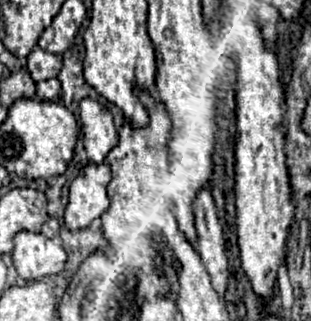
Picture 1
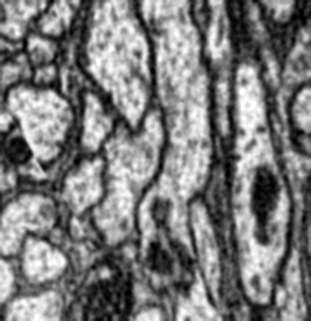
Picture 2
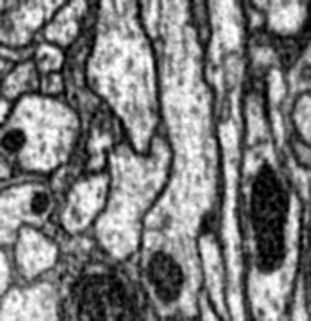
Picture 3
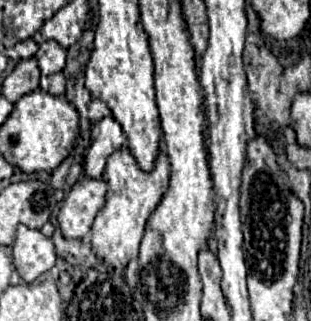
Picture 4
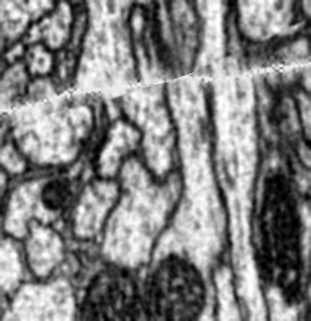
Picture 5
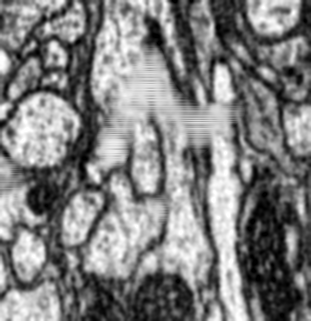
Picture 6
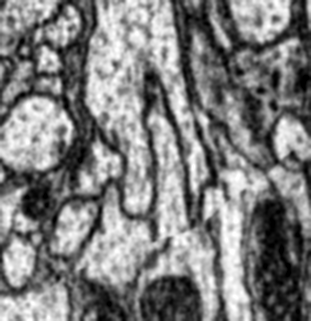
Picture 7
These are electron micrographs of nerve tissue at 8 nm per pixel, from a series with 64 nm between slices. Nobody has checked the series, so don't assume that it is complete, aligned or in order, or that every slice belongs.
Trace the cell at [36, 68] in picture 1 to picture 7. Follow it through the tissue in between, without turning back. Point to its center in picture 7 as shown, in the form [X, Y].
[49, 62]

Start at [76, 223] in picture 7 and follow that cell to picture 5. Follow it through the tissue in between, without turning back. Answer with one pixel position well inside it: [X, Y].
[89, 213]

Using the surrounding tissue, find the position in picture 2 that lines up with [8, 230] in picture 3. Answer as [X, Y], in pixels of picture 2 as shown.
[14, 240]

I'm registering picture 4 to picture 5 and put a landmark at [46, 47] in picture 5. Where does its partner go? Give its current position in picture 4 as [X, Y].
[59, 43]

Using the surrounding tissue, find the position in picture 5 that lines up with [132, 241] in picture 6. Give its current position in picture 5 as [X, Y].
[145, 237]

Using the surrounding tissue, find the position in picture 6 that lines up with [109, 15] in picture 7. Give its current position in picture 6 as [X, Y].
[116, 10]

